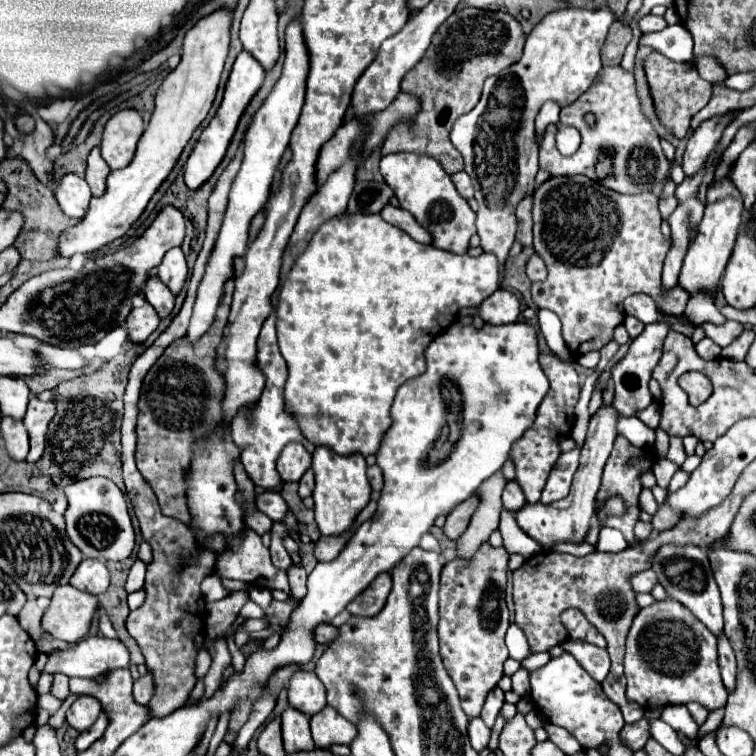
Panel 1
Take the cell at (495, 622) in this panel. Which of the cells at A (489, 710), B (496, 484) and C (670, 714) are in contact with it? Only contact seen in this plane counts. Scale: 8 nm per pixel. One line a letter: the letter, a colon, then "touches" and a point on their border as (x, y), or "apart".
A: touches (485, 698)
B: touches (475, 552)
C: apart

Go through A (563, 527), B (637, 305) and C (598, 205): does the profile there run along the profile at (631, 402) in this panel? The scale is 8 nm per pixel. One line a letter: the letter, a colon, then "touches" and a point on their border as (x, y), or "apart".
A: touches (615, 408)
B: touches (656, 319)
C: touches (663, 310)

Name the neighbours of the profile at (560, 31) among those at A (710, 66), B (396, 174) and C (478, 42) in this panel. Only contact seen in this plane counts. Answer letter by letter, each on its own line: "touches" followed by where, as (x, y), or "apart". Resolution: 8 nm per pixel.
A: apart
B: touches (475, 224)
C: touches (477, 102)

